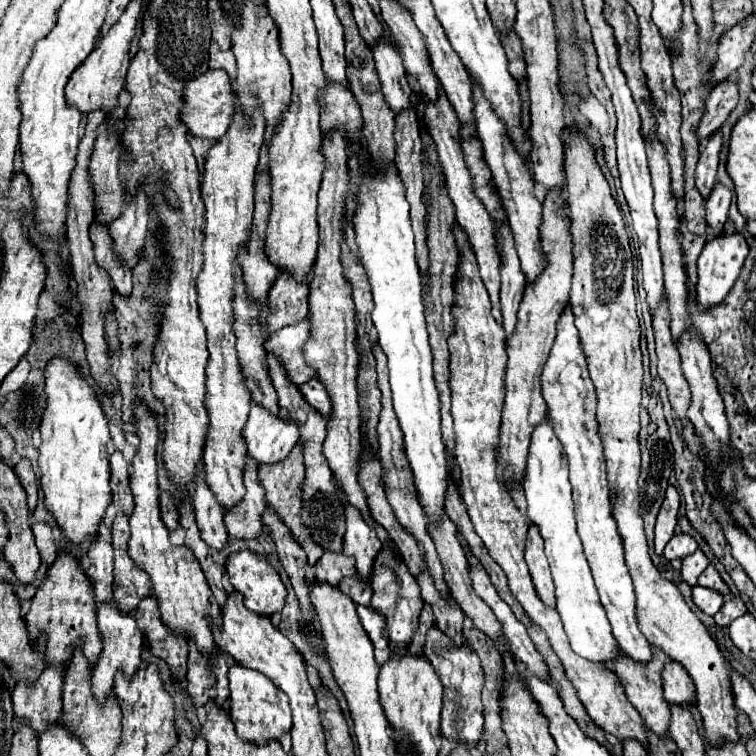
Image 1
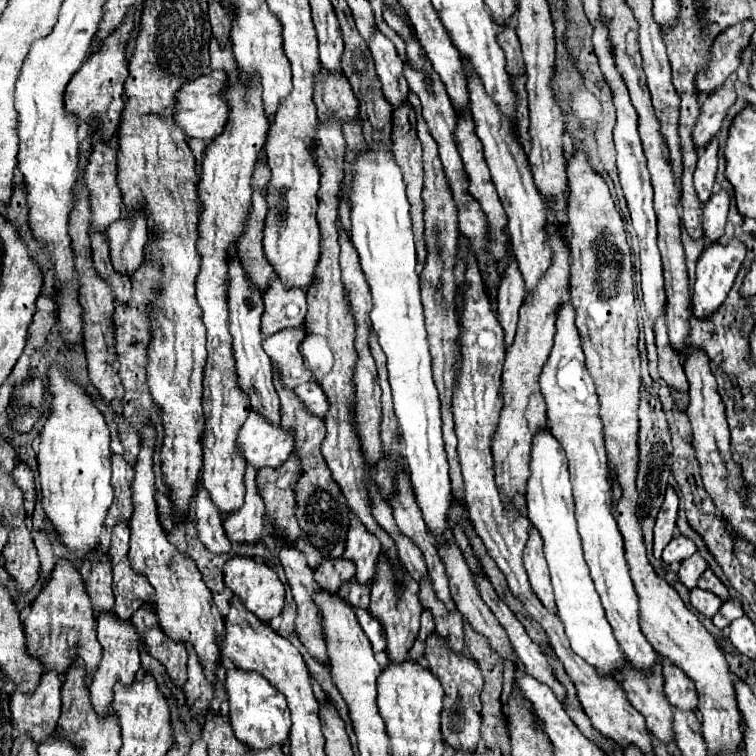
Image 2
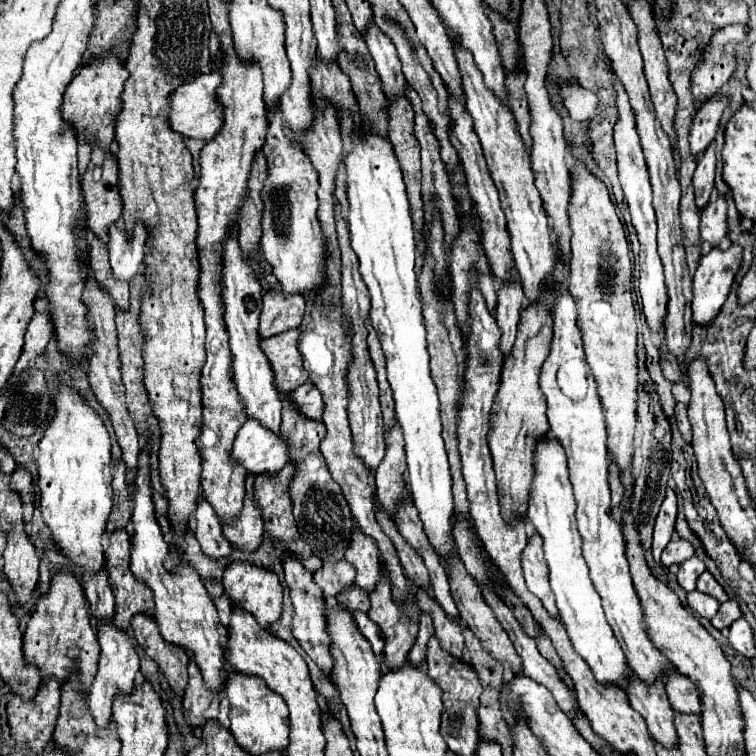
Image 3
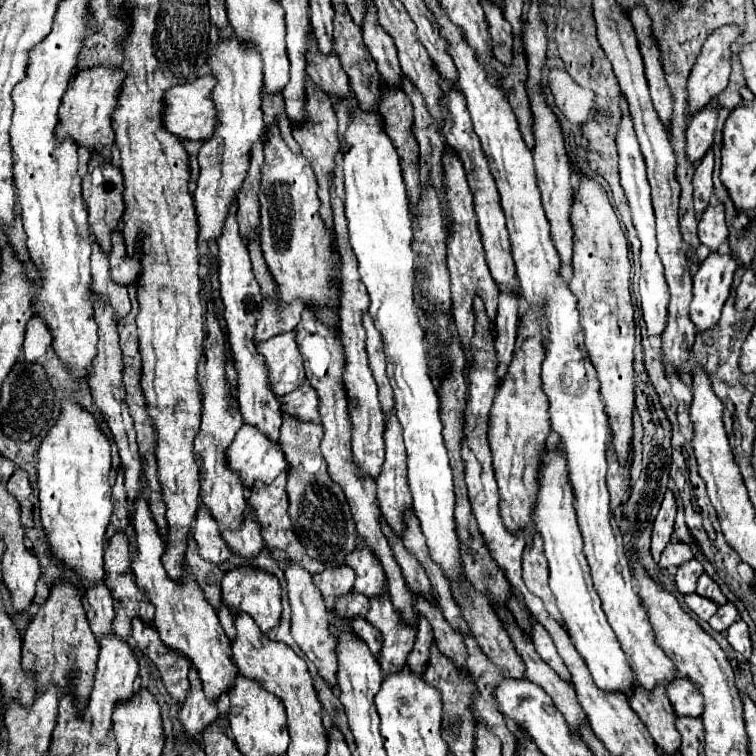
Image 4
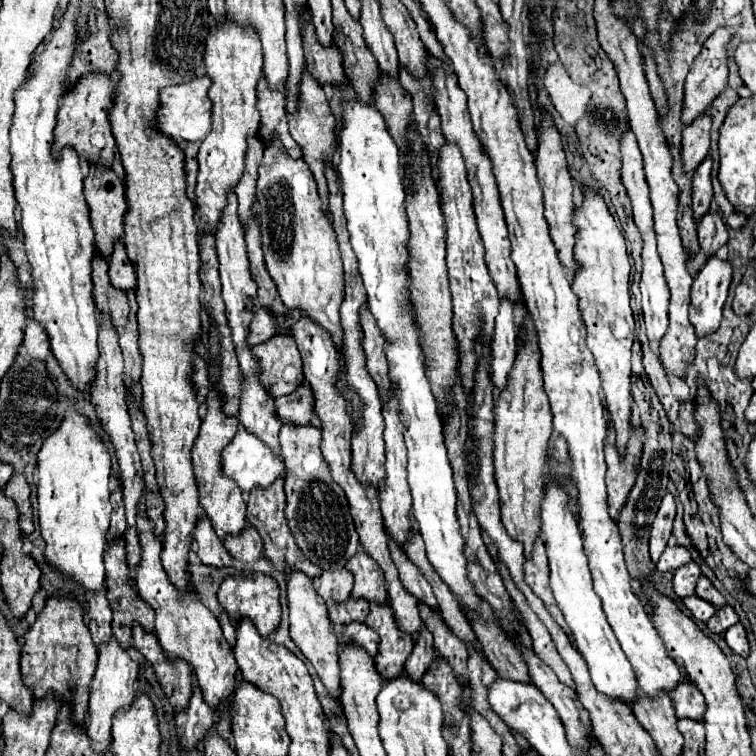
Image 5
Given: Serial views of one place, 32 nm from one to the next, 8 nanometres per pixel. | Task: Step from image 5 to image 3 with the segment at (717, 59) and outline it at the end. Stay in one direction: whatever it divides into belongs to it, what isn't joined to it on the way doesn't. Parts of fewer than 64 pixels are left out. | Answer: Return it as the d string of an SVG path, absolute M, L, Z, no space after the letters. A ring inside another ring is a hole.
M732 24L712 36L700 68L692 74L692 94L696 102L704 102L722 90L736 68L736 46L746 40L748 24Z

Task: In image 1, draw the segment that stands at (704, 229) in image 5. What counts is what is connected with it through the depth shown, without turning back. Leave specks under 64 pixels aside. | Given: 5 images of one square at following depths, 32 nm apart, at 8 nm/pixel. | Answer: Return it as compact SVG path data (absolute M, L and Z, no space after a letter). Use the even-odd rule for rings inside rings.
M716 184L706 200L706 222L708 226L714 228L714 234L720 234L724 230L724 224L728 220L730 200L732 192L724 184Z

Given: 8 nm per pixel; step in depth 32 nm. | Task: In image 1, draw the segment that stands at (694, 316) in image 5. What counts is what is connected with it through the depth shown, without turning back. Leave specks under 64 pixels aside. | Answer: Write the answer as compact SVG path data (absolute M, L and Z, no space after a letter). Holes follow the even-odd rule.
M724 230L722 234L718 234L706 242L706 246L698 258L696 298L698 298L700 306L712 306L712 304L718 304L720 300L724 300L724 296L730 292L736 278L740 276L746 256L748 256L748 244L746 244L746 238L738 230L734 230L734 232Z

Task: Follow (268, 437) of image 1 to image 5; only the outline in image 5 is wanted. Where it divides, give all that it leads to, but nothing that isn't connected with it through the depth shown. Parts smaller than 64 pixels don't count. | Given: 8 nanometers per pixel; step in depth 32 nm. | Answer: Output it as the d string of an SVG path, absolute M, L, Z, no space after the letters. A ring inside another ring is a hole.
M240 428L222 452L224 474L232 476L242 492L254 486L266 488L284 472L284 460L254 432Z

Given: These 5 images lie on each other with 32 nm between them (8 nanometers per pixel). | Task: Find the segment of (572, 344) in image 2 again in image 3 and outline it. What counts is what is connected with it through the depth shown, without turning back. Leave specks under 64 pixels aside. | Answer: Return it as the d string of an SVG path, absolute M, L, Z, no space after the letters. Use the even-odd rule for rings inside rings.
M562 286L558 288L558 300L552 308L554 316L554 336L550 354L542 366L540 388L548 402L548 420L550 430L566 450L570 482L574 486L576 498L576 520L578 532L584 544L584 558L590 568L590 578L596 592L602 598L602 606L608 618L608 624L614 630L616 640L620 642L628 666L644 682L656 680L658 674L664 674L668 658L660 654L648 640L642 622L642 608L634 592L628 562L624 554L624 536L618 522L612 516L610 508L610 486L608 486L608 450L606 450L606 428L600 408L600 398L596 392L596 382L584 358L582 336L576 326L576 306L570 292Z

